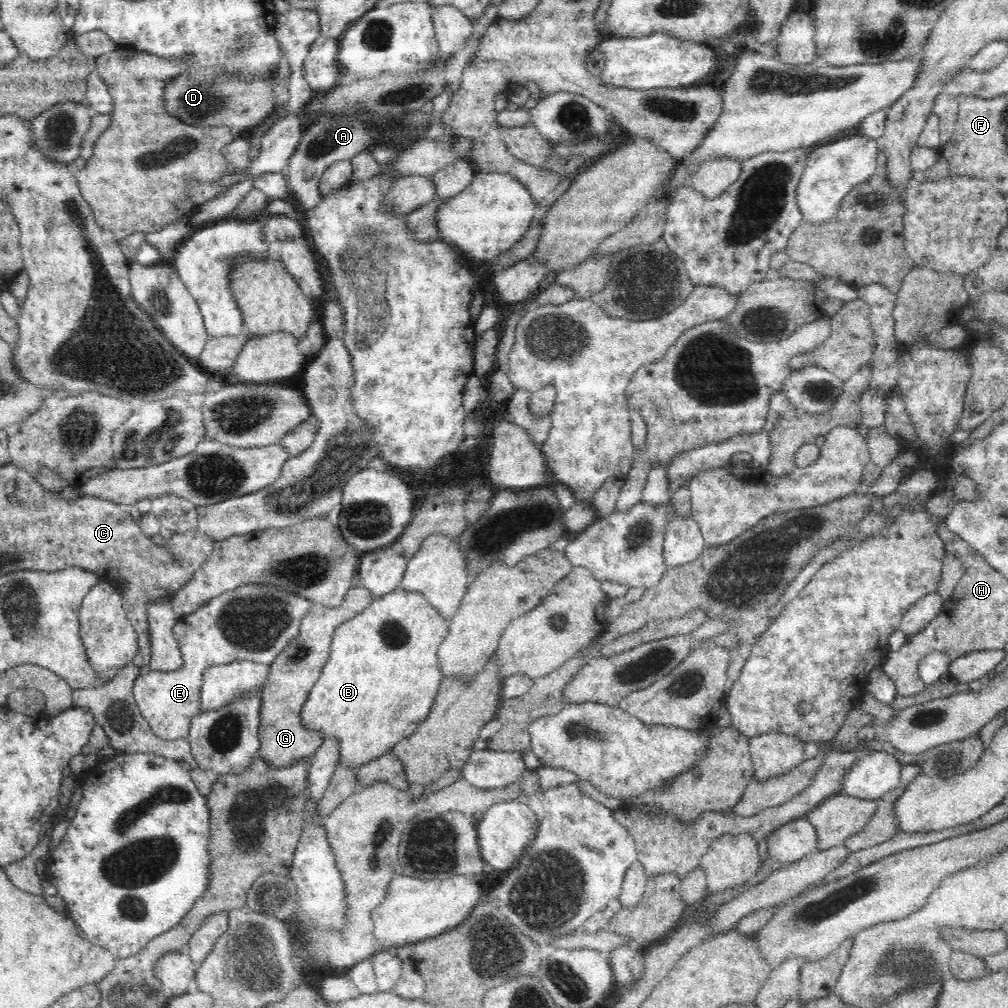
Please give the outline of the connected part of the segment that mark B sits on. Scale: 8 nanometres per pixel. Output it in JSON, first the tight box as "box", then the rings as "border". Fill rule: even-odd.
{"box":[302,587,449,769],"border":[[[398,587],[392,590],[390,594],[384,594],[381,598],[374,599],[366,610],[357,614],[354,618],[348,619],[334,631],[329,659],[326,661],[316,685],[312,687],[310,694],[308,694],[308,700],[306,700],[302,708],[302,725],[310,730],[320,732],[324,739],[339,738],[341,757],[339,764],[342,766],[358,769],[366,762],[380,758],[381,755],[384,755],[388,750],[396,746],[398,742],[414,734],[417,727],[428,717],[443,682],[443,674],[440,672],[440,668],[438,668],[438,654],[436,654],[436,650],[438,650],[442,638],[448,634],[448,631],[449,619],[444,618],[422,594],[404,592],[403,588]]]}

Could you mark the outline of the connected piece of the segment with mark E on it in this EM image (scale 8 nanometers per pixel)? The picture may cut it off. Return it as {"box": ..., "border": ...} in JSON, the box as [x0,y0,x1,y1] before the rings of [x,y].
{"box":[133,584,313,740],"border":[[[244,584],[244,586],[238,586],[226,594],[220,594],[216,598],[204,602],[204,605],[200,606],[196,612],[179,617],[174,624],[174,637],[178,641],[183,656],[182,666],[178,670],[170,672],[151,670],[147,674],[139,675],[135,681],[133,696],[143,718],[149,723],[151,729],[164,740],[188,739],[192,720],[200,712],[204,672],[210,666],[240,660],[271,665],[274,659],[289,645],[289,642],[298,636],[301,620],[305,614],[308,614],[312,605],[313,603],[307,598],[302,598],[299,594],[287,590],[278,590],[265,584],[262,586]]]}

